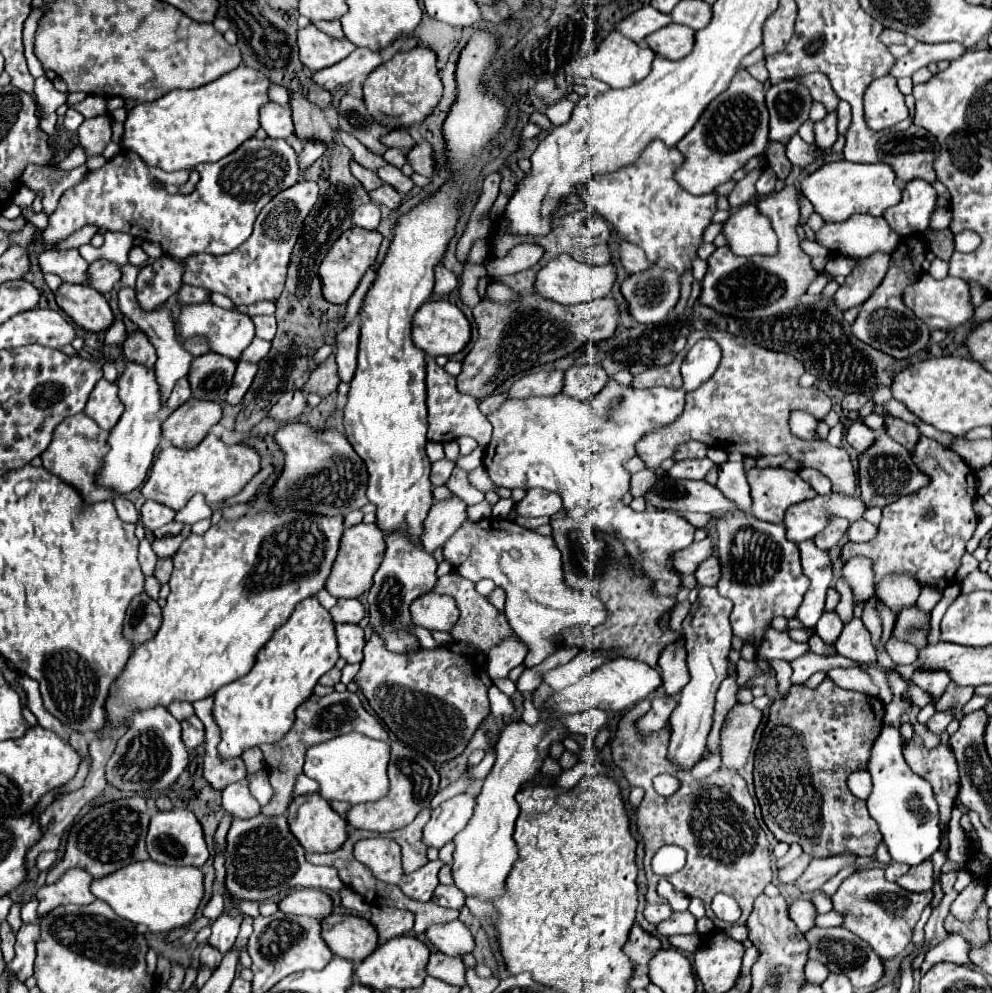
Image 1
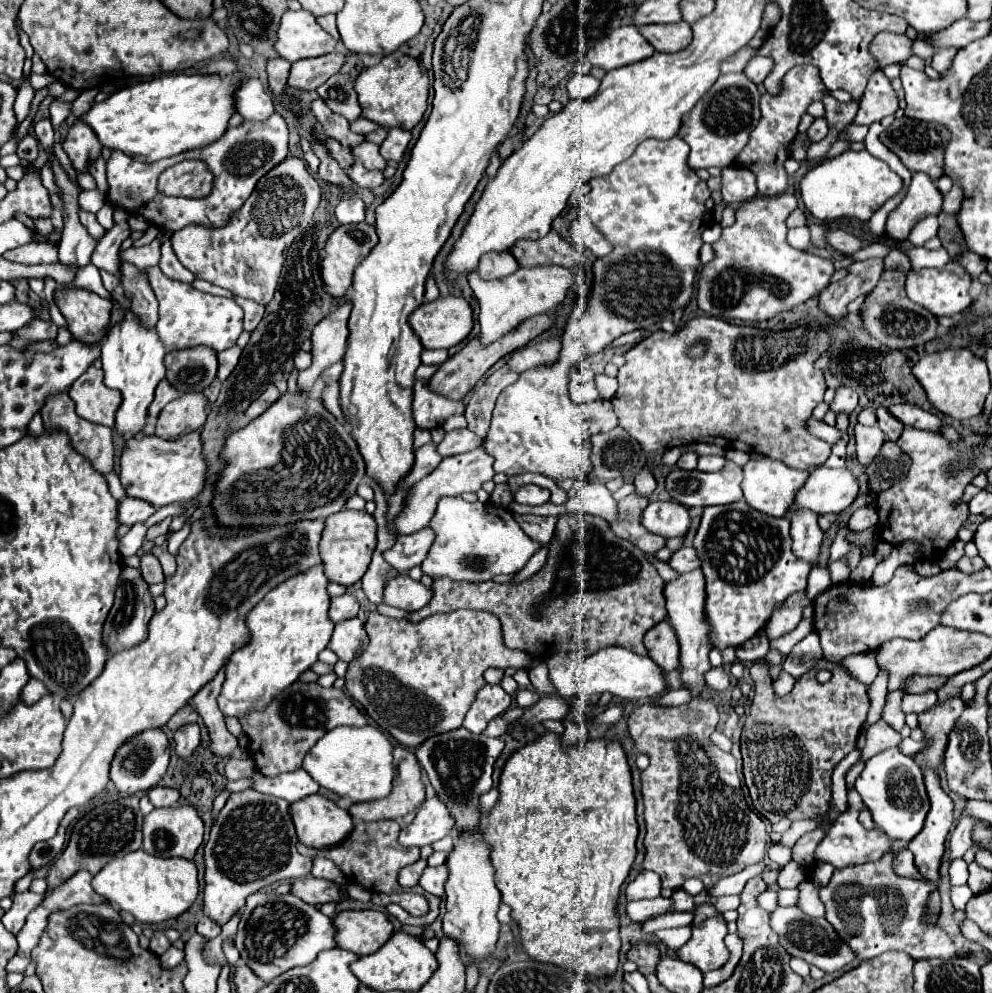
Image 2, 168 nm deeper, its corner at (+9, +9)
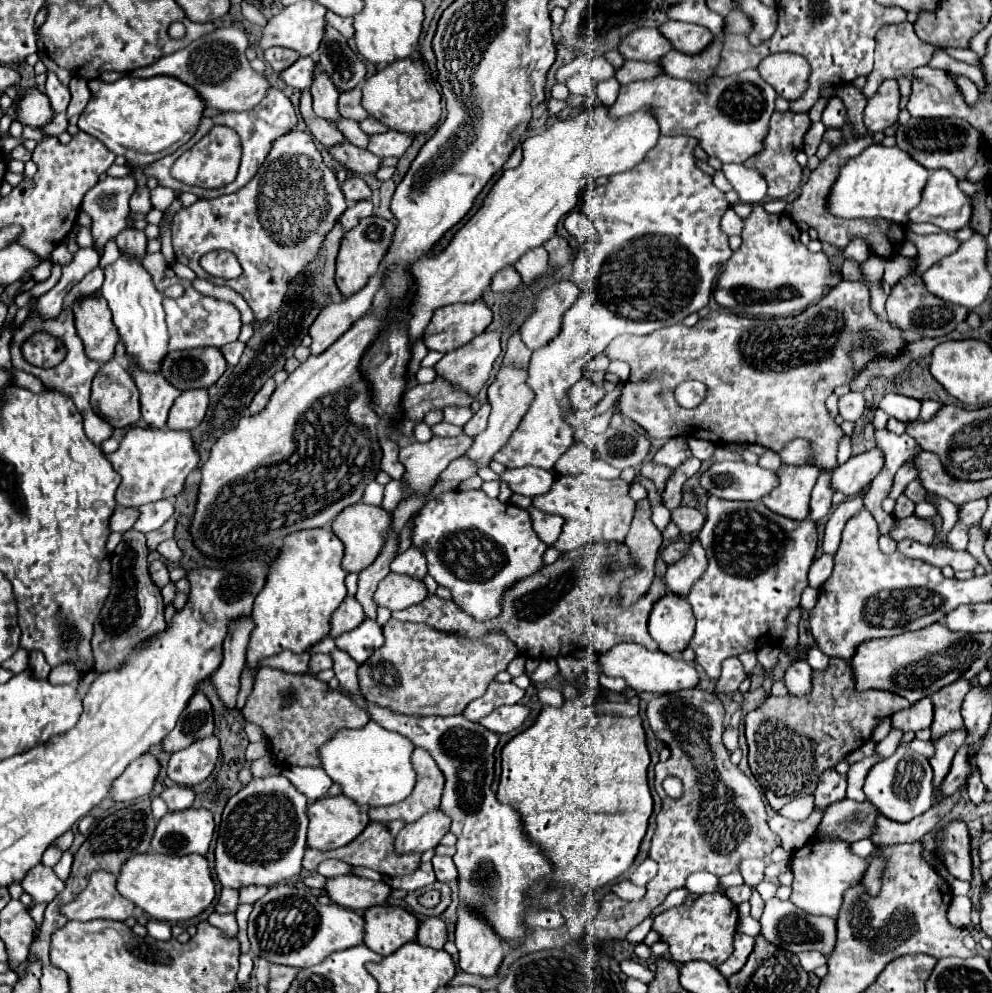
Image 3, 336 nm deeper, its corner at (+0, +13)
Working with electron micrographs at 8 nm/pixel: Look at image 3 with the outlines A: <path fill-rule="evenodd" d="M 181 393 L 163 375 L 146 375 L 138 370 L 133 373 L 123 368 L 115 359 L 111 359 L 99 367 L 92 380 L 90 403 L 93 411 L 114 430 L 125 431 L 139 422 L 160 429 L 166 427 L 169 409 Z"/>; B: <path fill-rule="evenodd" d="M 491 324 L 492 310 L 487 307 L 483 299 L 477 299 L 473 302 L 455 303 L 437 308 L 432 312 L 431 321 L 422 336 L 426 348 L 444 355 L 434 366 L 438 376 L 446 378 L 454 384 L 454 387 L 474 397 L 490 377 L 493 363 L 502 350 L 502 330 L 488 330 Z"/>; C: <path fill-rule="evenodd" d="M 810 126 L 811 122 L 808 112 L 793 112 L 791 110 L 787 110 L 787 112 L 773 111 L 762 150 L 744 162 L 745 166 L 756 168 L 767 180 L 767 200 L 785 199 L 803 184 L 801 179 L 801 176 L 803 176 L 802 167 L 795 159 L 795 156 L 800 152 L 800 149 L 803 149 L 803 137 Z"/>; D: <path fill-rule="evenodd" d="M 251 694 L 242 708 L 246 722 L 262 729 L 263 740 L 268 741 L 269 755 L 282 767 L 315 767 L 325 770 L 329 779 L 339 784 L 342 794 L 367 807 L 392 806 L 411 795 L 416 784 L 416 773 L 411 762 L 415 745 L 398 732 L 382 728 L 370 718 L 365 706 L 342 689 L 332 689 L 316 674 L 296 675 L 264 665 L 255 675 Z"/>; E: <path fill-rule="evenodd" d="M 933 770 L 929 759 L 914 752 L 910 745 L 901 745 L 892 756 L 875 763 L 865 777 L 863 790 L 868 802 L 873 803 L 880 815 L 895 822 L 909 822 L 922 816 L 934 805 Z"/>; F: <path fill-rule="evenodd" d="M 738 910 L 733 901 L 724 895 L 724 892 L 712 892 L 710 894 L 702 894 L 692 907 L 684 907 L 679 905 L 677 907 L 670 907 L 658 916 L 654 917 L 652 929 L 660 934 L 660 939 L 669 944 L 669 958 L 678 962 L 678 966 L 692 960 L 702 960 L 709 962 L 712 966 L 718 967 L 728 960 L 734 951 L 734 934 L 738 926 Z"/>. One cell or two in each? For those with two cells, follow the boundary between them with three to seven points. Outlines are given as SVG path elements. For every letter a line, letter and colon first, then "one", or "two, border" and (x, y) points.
A: two, border (133, 373), (131, 377), (139, 392), (138, 400), (141, 421)
B: two, border (487, 329), (465, 343), (444, 355)
C: one
D: two, border (371, 720), (369, 719), (356, 728), (341, 727), (327, 739), (318, 750), (320, 765)
E: one
F: one

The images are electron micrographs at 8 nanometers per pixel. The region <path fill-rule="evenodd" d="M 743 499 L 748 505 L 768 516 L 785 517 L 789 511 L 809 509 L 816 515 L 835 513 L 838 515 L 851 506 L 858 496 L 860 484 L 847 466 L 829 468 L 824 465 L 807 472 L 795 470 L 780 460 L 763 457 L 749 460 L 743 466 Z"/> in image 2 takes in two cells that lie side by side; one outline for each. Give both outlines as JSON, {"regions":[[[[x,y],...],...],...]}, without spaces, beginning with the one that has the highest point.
{"regions":[[[[763,457],[760,460],[749,460],[743,466],[744,479],[742,482],[743,499],[748,505],[768,516],[785,517],[789,515],[790,507],[800,488],[804,487],[811,472],[795,470],[780,460]]],[[[824,465],[811,471],[804,487],[797,492],[790,511],[809,509],[816,515],[838,515],[851,506],[858,496],[860,484],[847,466],[829,468]]]]}

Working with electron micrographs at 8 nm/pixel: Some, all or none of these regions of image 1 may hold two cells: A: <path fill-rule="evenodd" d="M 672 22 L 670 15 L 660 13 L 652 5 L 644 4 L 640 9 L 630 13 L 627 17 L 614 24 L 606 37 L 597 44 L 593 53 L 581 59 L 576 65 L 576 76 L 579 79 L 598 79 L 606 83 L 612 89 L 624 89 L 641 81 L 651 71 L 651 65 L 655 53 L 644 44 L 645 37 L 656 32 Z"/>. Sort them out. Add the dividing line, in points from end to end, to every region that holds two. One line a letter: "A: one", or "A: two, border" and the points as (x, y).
A: two, border (613, 30), (617, 30), (635, 42), (642, 43)

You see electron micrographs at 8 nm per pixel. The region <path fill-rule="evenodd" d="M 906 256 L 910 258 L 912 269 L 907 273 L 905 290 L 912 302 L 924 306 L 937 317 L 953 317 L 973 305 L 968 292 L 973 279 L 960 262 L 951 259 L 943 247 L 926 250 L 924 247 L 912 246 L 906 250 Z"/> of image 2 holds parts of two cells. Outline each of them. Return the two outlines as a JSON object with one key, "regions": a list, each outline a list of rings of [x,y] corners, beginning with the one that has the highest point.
{"regions":[[[[912,246],[906,250],[906,256],[910,258],[911,271],[919,271],[924,268],[941,268],[951,259],[943,247],[937,248],[937,250],[926,250],[924,247]]],[[[950,259],[941,268],[924,268],[919,271],[908,271],[905,283],[905,290],[908,298],[920,306],[928,309],[934,316],[953,317],[961,313],[968,306],[973,305],[970,297],[970,284],[972,284],[970,274],[963,268],[960,262]]]]}

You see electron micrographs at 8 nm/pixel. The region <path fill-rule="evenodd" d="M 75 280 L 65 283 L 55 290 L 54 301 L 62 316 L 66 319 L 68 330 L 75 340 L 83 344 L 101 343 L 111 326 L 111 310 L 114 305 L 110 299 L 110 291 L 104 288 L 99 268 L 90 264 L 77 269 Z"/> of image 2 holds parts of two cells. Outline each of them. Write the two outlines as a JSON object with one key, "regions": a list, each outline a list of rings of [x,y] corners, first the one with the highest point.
{"regions":[[[[90,264],[77,269],[75,280],[73,282],[65,283],[59,286],[61,289],[81,289],[88,290],[98,294],[101,298],[110,299],[110,291],[104,288],[102,277],[100,276],[99,268],[96,268],[94,264]]],[[[59,288],[53,297],[73,339],[83,341],[83,344],[103,341],[111,326],[111,310],[114,308],[111,300],[85,289],[73,288]]]]}

